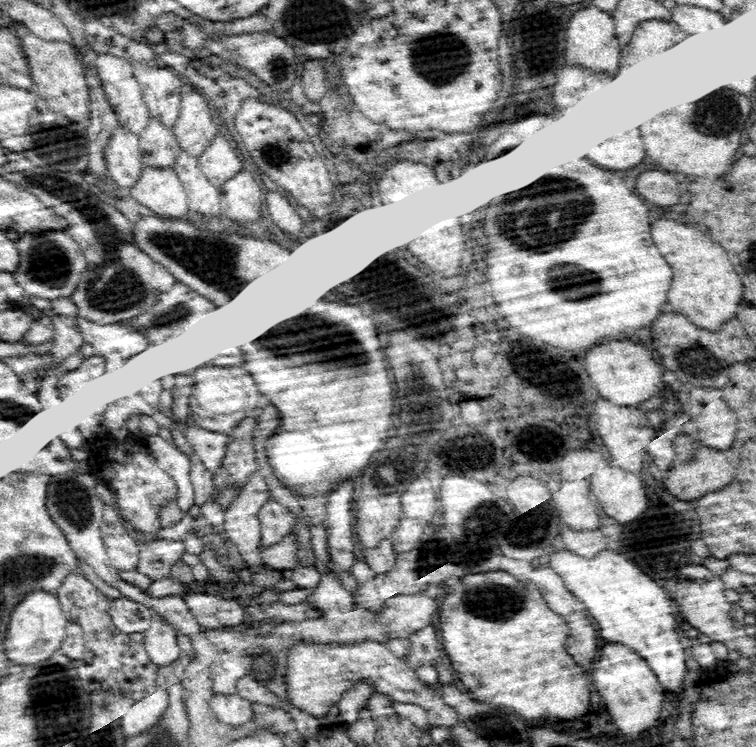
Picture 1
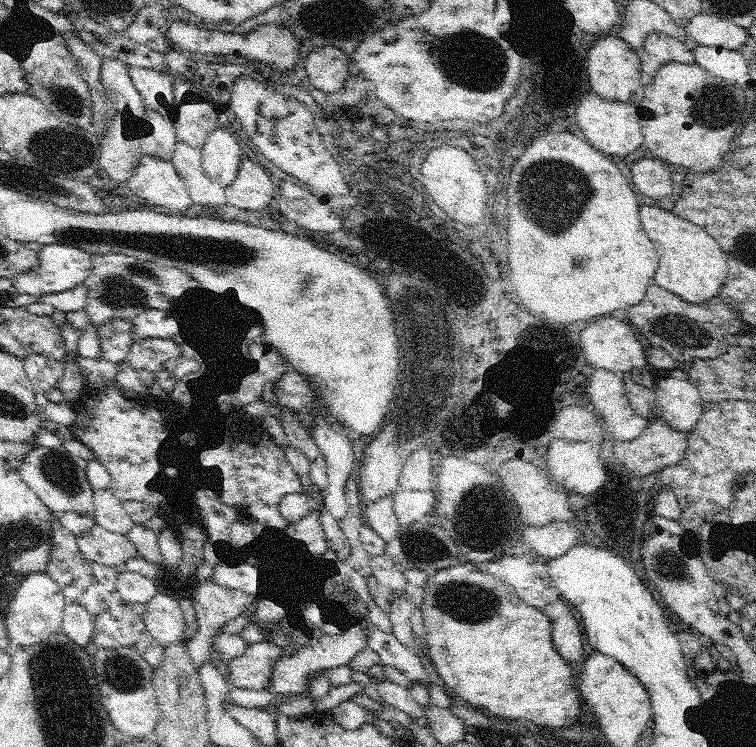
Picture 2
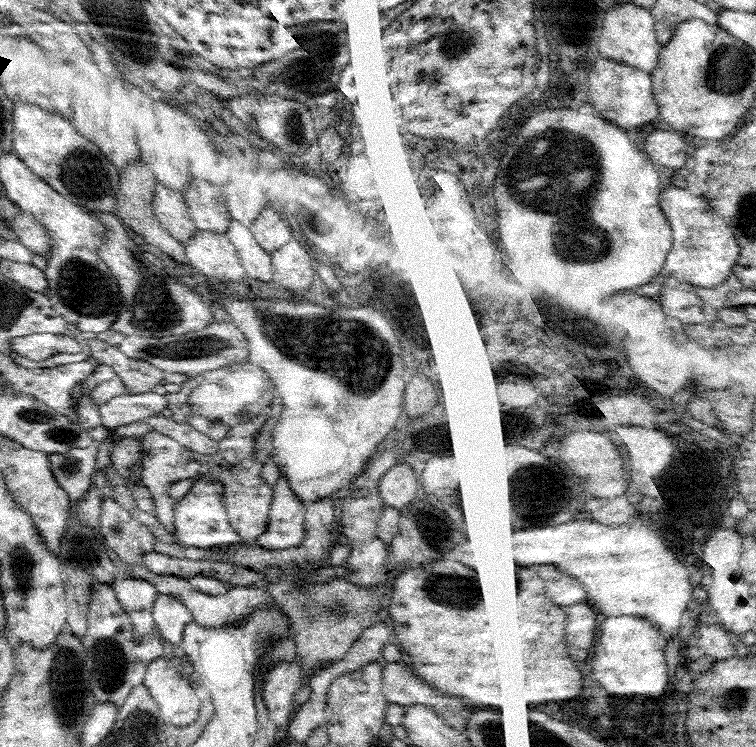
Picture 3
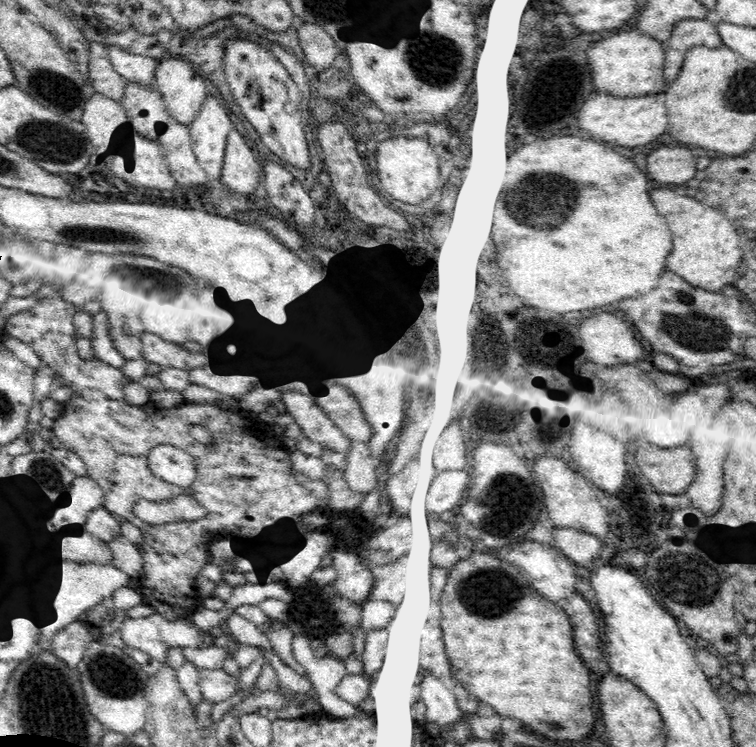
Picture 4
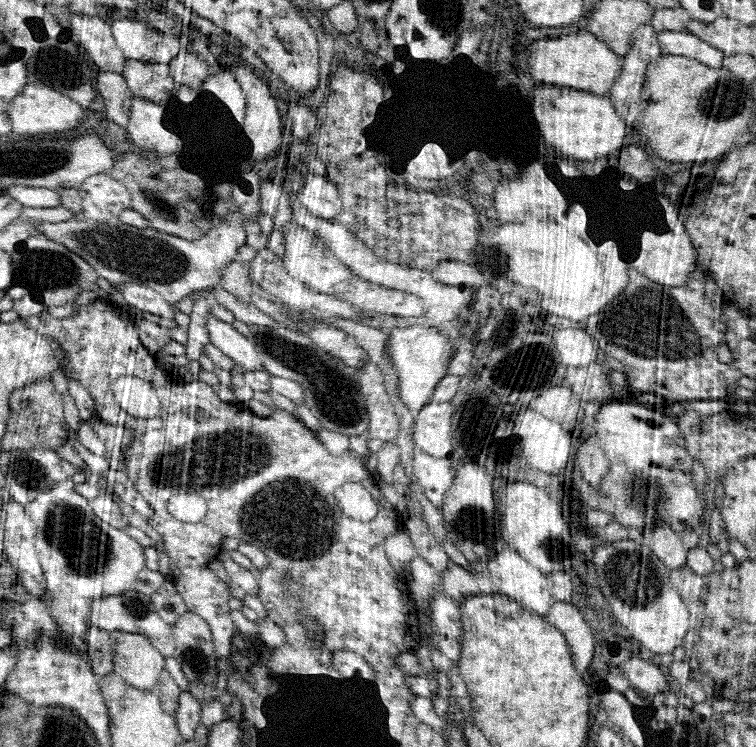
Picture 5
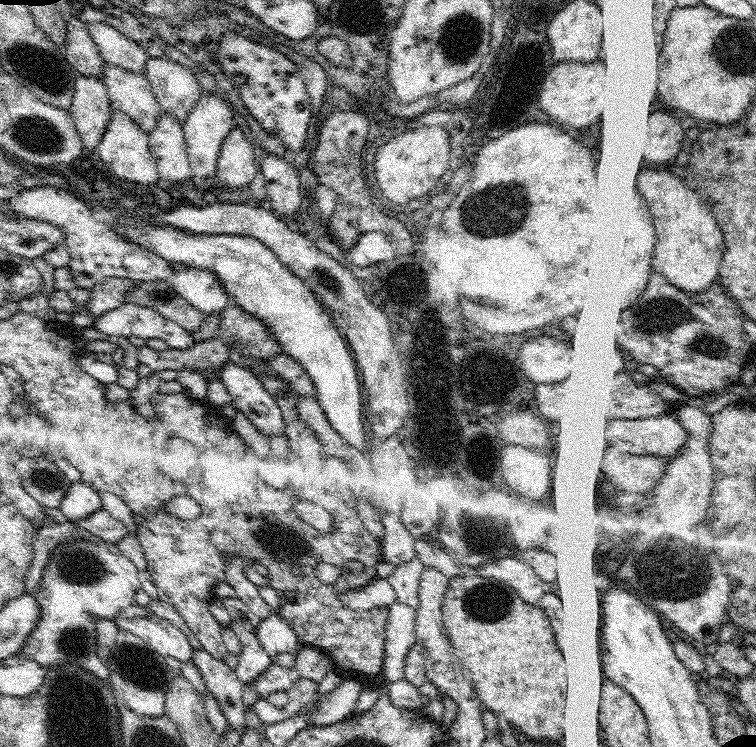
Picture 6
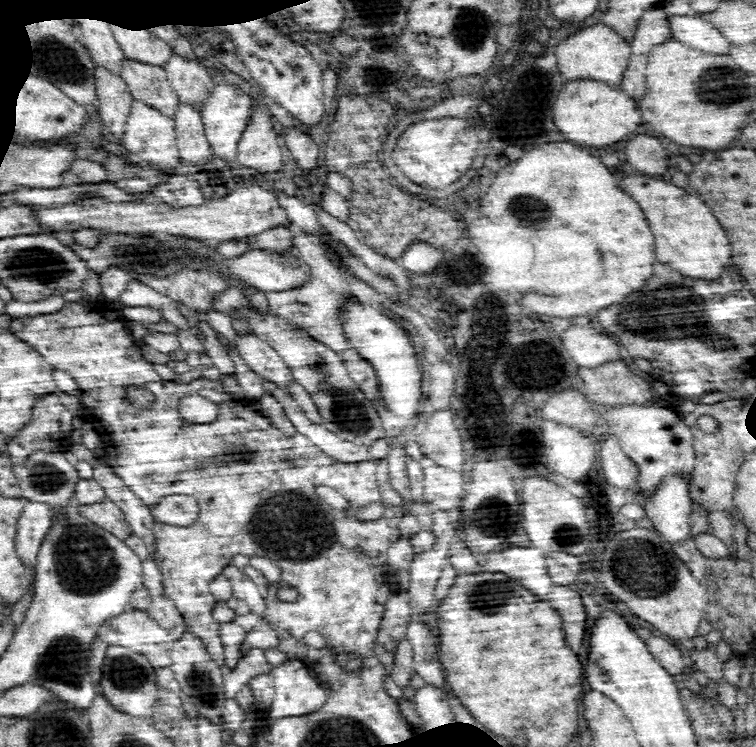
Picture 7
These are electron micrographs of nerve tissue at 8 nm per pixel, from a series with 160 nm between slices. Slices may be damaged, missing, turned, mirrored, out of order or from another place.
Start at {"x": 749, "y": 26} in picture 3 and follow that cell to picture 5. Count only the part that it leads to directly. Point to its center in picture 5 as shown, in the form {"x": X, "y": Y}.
{"x": 685, "y": 43}

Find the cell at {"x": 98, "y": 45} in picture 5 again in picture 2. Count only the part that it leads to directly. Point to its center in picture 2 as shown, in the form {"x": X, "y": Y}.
{"x": 117, "y": 79}

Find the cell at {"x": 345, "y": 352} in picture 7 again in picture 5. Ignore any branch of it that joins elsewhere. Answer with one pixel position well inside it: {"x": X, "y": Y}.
{"x": 383, "y": 426}

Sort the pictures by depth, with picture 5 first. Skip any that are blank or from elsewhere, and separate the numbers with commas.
5, 7, 6, 4, 2, 1, 3

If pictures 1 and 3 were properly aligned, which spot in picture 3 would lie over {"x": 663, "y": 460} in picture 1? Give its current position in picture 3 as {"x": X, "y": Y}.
{"x": 674, "y": 411}

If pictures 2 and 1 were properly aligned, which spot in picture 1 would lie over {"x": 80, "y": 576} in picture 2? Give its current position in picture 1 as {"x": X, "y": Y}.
{"x": 78, "y": 607}

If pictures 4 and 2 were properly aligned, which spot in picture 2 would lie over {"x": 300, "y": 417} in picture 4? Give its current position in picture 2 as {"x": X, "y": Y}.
{"x": 292, "y": 398}

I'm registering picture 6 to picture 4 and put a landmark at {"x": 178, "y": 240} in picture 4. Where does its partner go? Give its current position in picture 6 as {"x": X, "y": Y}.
{"x": 164, "y": 249}

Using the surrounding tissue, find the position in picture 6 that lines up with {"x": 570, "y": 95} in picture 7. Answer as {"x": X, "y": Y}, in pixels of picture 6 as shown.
{"x": 550, "y": 78}

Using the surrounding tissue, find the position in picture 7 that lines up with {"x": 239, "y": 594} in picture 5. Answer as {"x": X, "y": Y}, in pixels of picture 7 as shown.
{"x": 240, "y": 605}

